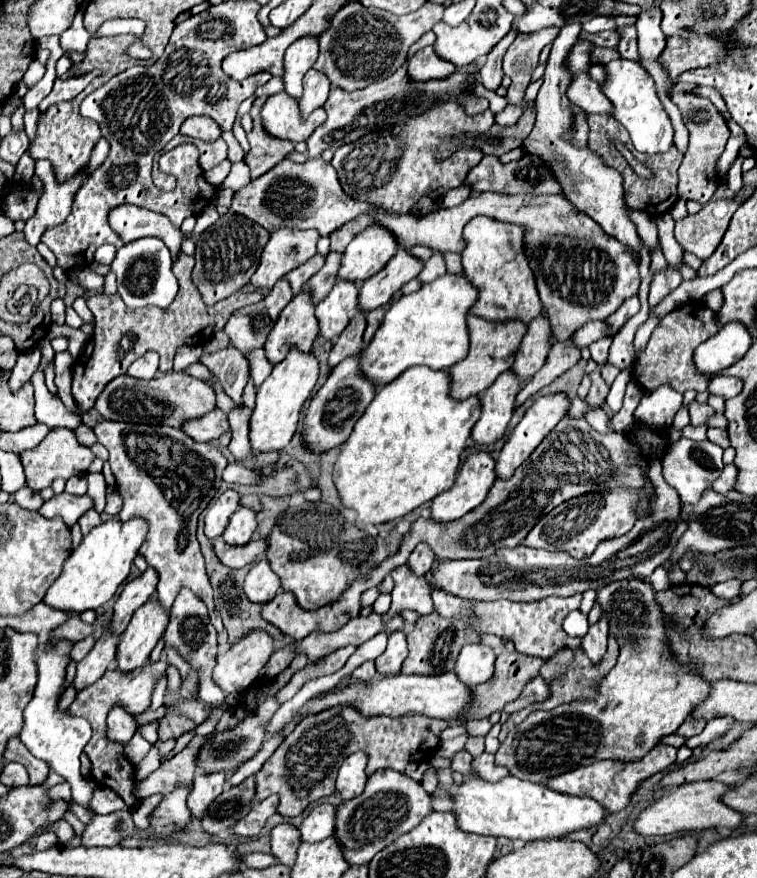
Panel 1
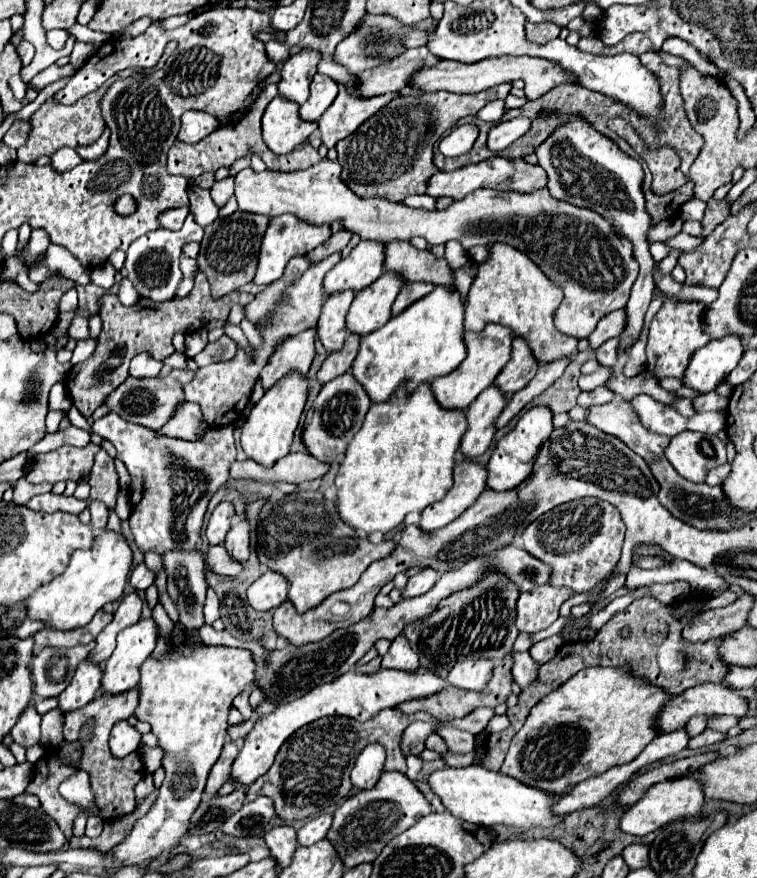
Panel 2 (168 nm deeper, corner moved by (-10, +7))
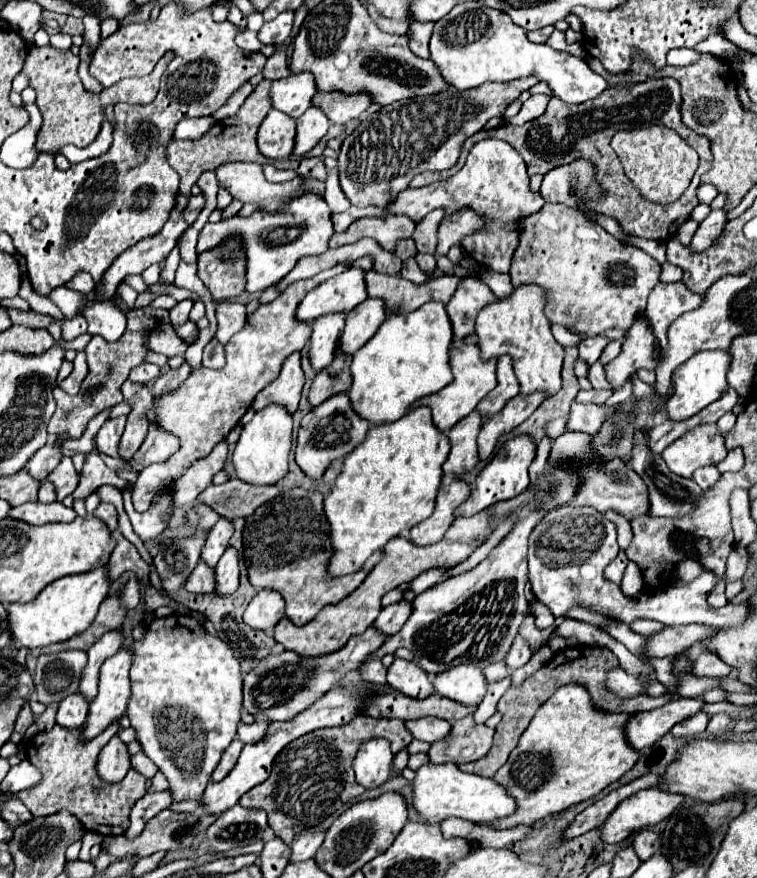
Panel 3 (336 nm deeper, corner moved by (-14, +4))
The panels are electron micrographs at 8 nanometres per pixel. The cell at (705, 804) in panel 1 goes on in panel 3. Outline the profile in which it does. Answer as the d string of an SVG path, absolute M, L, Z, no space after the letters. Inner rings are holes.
M657 787L641 789L629 799L623 799L607 817L601 825L601 839L605 843L621 843L629 835L669 817L683 799L683 795L659 791Z

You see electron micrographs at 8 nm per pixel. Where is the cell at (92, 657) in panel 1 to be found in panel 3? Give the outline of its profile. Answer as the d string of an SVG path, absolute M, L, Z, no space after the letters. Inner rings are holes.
M79 693L69 695L59 703L55 721L57 721L57 725L61 725L65 729L79 729L85 723L87 709L89 709L89 705Z

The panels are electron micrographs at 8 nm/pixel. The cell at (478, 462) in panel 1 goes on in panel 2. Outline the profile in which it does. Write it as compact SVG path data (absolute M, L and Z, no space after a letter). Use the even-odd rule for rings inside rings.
M463 460L453 470L453 488L447 496L423 510L419 528L433 532L459 518L471 504L477 502L481 492L487 488L487 466L475 460Z

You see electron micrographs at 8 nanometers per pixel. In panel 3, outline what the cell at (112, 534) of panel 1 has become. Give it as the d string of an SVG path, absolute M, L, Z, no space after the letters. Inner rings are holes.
M95 569L87 575L69 575L55 583L49 583L31 603L13 603L7 607L11 647L41 647L57 641L67 641L77 633L83 633L95 619L101 601L109 595L107 569Z

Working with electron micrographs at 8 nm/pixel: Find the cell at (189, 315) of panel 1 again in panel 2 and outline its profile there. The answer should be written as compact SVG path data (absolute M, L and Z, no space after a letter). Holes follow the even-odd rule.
M199 270L195 272L195 286L185 298L171 298L161 304L141 308L141 302L137 302L133 306L123 306L115 294L105 292L99 298L99 316L103 320L103 330L99 334L97 350L85 362L75 364L65 380L73 404L83 416L91 416L95 408L105 402L107 394L113 392L129 376L129 362L133 360L133 356L137 356L139 352L149 352L155 360L165 360L175 352L173 336L177 332L193 334L197 330L203 330L211 320L225 322L233 304L245 306L253 298L255 296L247 292L231 292L229 296L223 296L219 300L211 298L209 282Z

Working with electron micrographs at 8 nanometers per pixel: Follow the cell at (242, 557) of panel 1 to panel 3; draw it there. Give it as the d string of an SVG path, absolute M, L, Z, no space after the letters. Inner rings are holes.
M203 561L197 563L193 573L185 581L185 591L189 593L213 593L215 591L215 573Z

